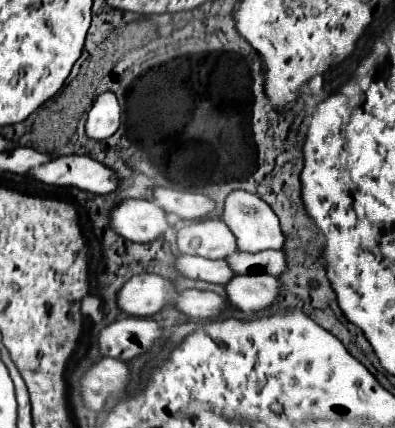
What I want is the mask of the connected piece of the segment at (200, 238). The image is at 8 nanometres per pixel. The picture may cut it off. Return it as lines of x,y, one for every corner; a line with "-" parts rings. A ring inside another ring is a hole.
203,219
179,231
179,251
207,259
227,259
239,251
233,231
219,219

